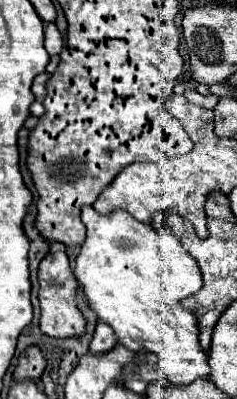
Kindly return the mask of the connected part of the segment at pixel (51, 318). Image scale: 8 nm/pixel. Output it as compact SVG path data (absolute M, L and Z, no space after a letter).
M64 250L60 252L48 252L38 268L38 300L40 300L40 330L50 338L72 338L72 336L84 336L86 332L86 318L78 310L76 304L76 290L78 282L72 274L68 256Z

